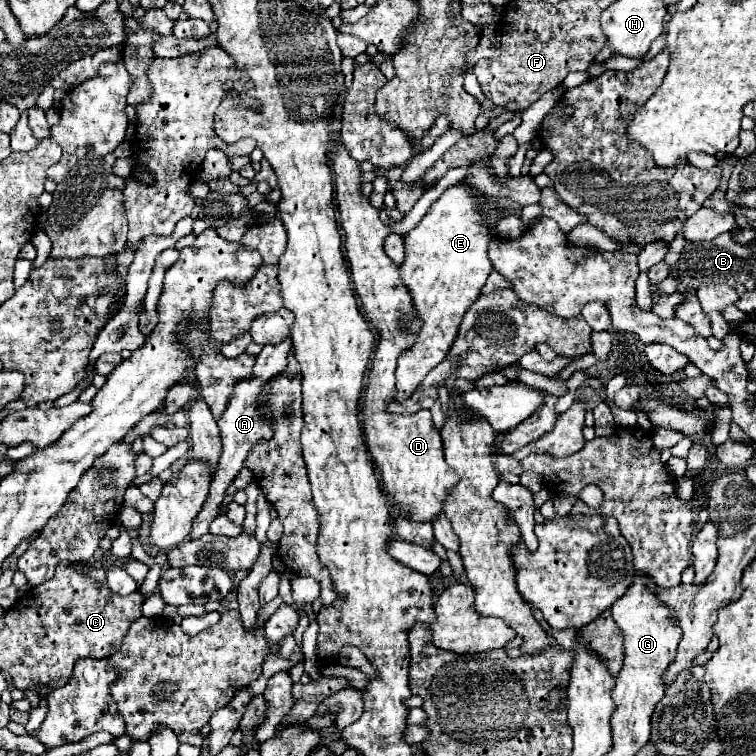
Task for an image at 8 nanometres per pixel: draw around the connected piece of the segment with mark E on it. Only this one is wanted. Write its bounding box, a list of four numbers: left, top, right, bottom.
[396,160,540,402]

